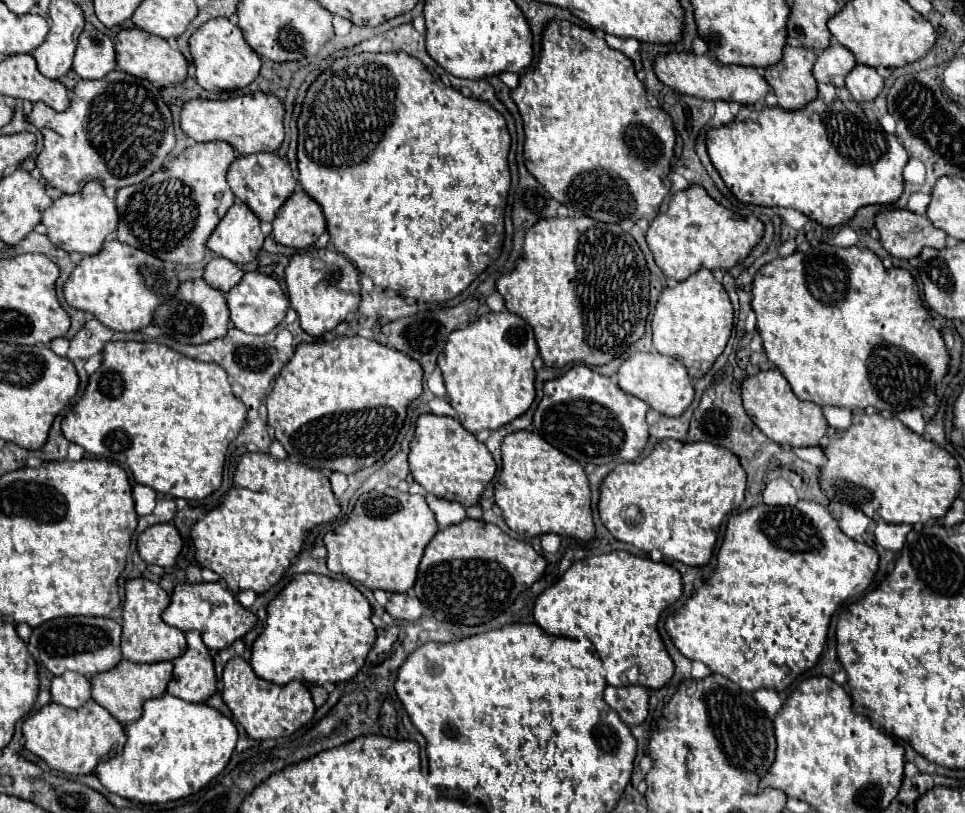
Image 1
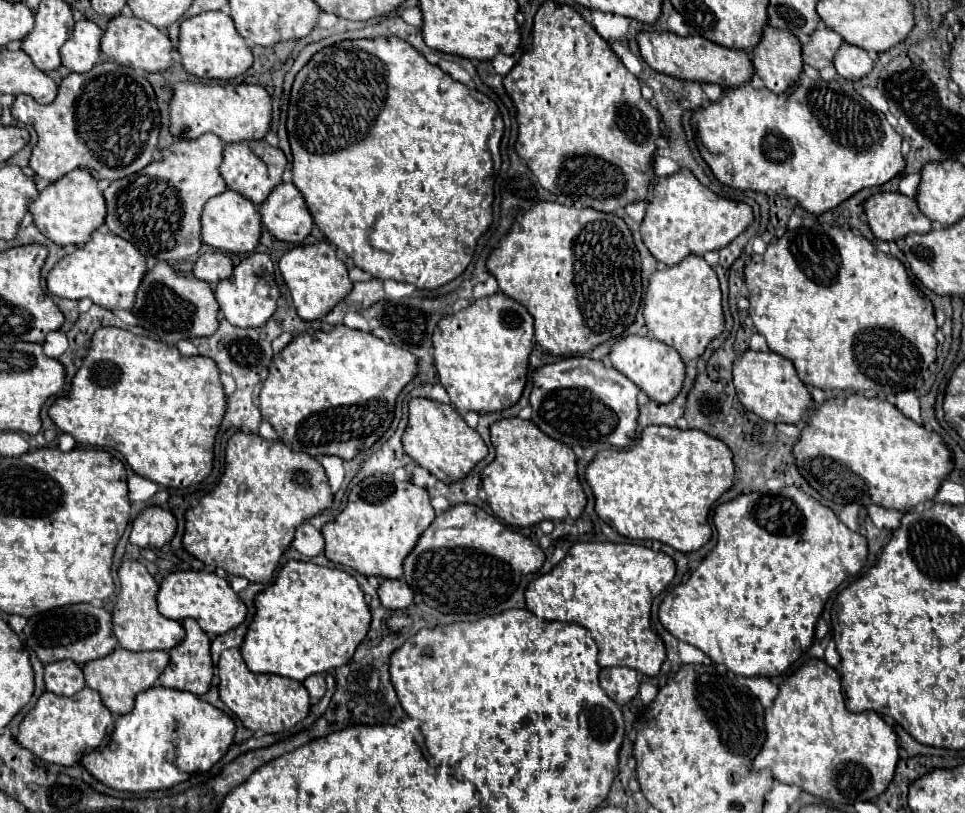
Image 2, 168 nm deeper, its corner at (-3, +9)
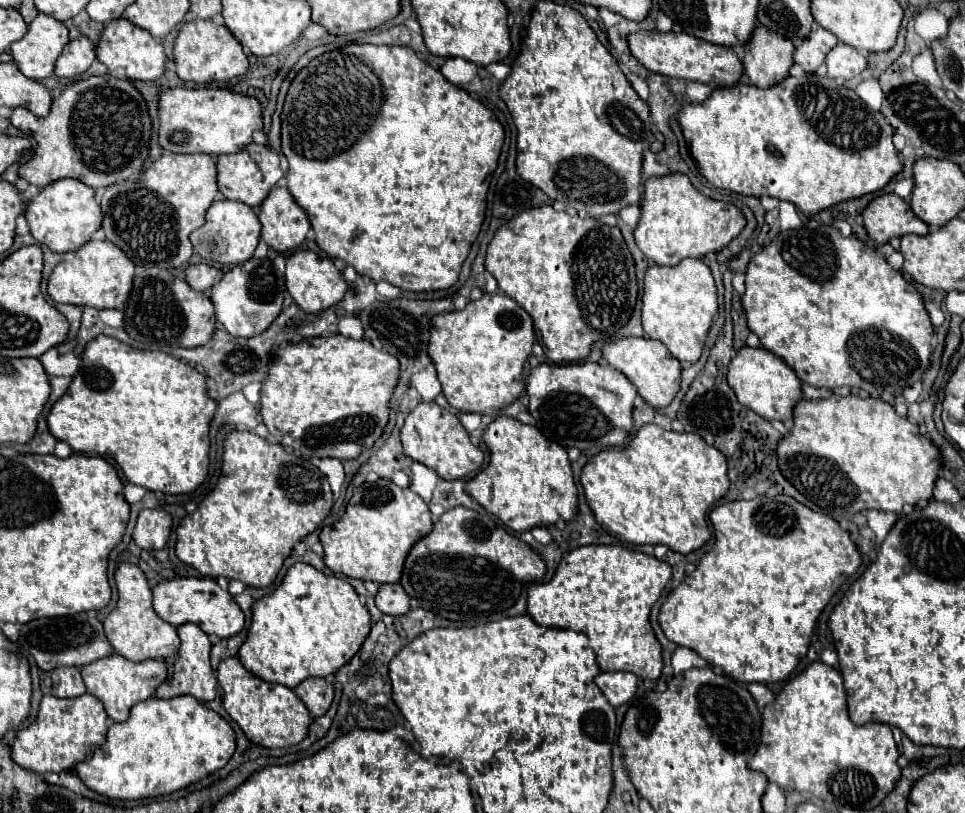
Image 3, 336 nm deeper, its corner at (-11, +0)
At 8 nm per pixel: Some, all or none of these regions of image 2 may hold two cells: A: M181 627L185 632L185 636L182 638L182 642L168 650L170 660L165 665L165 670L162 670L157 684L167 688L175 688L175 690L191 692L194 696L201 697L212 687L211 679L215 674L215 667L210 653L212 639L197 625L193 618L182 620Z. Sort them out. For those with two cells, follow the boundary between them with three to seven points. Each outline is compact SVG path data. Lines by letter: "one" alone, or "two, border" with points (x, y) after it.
A: one

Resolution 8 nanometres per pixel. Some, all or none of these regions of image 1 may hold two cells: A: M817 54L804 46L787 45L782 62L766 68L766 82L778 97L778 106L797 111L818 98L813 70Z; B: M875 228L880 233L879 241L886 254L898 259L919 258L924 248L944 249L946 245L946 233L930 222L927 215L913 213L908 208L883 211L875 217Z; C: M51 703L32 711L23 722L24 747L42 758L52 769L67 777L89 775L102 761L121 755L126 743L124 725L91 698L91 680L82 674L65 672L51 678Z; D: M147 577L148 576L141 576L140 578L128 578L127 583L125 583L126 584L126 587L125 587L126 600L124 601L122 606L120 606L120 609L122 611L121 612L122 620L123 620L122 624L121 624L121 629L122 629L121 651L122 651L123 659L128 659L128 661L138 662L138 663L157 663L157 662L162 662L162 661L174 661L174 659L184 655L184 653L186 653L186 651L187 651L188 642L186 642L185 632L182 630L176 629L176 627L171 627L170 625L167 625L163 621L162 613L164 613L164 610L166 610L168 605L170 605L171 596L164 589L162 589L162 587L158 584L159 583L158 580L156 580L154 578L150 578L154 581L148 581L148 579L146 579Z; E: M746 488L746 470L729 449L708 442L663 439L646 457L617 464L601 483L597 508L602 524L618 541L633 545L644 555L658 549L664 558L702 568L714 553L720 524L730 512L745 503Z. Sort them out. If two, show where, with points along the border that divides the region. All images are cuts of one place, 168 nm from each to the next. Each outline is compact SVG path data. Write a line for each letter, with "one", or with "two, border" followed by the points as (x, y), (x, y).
A: one
B: one
C: two, border (90, 697), (77, 708), (51, 702)
D: one
E: one

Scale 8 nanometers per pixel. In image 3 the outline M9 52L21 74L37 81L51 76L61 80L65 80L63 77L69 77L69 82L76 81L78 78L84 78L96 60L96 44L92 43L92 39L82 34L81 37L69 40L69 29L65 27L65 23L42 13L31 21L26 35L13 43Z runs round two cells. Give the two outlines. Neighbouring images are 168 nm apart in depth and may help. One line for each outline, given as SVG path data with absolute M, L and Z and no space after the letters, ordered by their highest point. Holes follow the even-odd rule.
M39 13L26 35L13 43L9 52L22 75L42 81L54 76L55 61L69 41L64 22Z
M82 34L81 37L71 39L65 44L61 56L55 61L54 76L61 80L65 80L63 77L69 77L69 82L84 78L95 60L96 44Z

